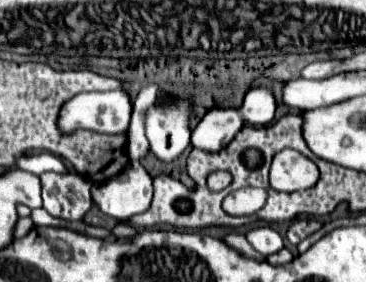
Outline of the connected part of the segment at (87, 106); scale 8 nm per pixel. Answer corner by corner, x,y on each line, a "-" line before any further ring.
125,90
111,92
83,92
73,96
61,106
57,126
61,134
73,134
75,130
91,130
97,134
127,134
131,122
131,100

